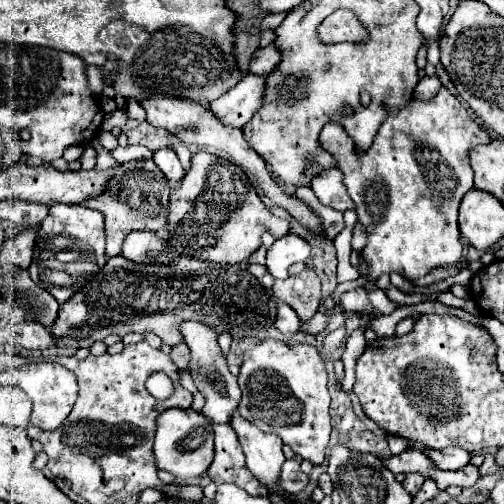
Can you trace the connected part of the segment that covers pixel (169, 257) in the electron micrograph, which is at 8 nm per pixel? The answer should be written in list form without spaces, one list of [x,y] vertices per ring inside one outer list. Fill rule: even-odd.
[[[130,232],[122,244],[122,256],[136,264],[172,264],[172,260],[180,258],[156,232]]]

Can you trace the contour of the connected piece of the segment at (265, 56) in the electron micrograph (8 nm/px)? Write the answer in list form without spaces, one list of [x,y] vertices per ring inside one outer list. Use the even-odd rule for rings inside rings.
[[[268,44],[266,48],[258,48],[252,62],[250,62],[250,74],[270,74],[278,62],[282,60],[282,54],[280,50],[274,46],[274,44]]]

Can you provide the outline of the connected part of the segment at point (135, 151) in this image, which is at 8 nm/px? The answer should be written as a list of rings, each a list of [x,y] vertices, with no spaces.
[[[141,145],[118,146],[111,151],[111,154],[118,164],[124,164],[131,160],[150,159],[153,156],[150,150]]]

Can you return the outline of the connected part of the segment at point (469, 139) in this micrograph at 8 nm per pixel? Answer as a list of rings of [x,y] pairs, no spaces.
[[[444,86],[428,102],[410,100],[402,108],[386,108],[388,114],[378,128],[374,144],[364,154],[356,152],[354,140],[340,124],[328,122],[322,128],[320,146],[336,160],[336,168],[344,176],[344,186],[356,204],[358,222],[368,228],[368,244],[362,250],[362,256],[370,264],[370,280],[376,280],[380,274],[390,272],[398,272],[404,278],[414,280],[428,274],[436,266],[450,266],[462,258],[458,206],[464,194],[474,188],[474,172],[470,168],[468,152],[478,144],[490,144],[492,136],[484,130],[484,126],[470,118],[466,108],[460,108],[460,100]]]

